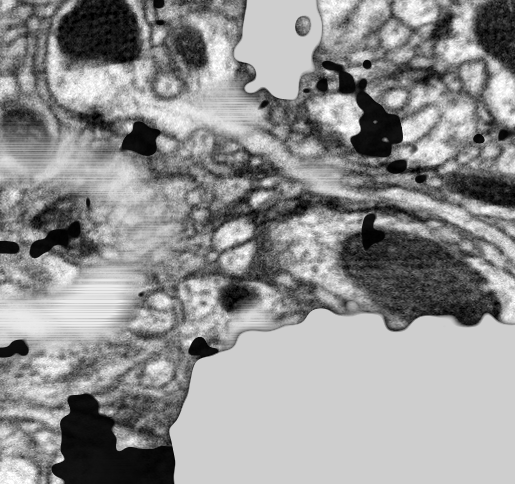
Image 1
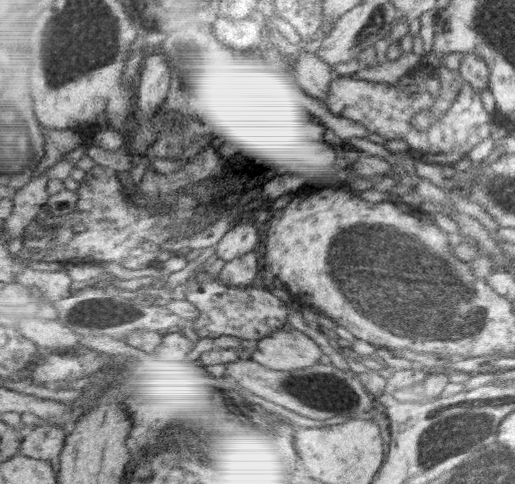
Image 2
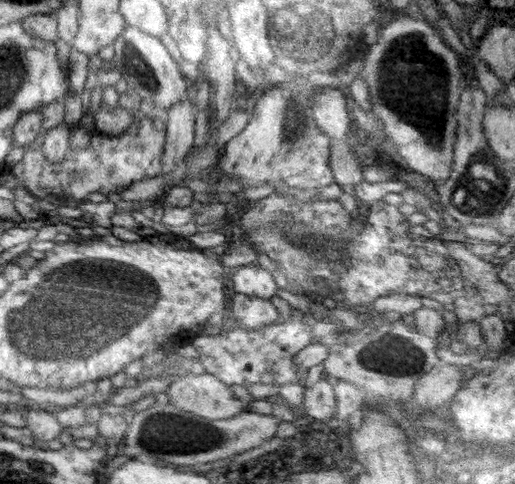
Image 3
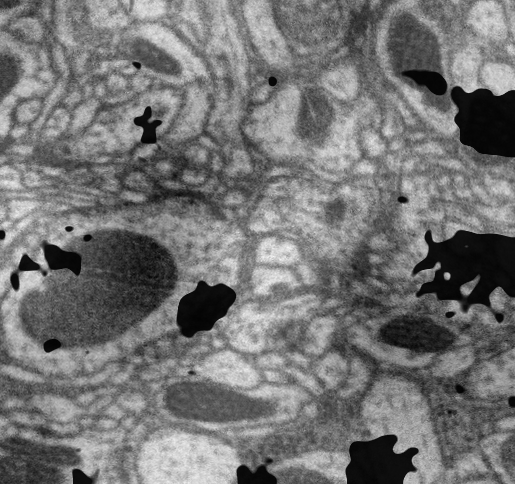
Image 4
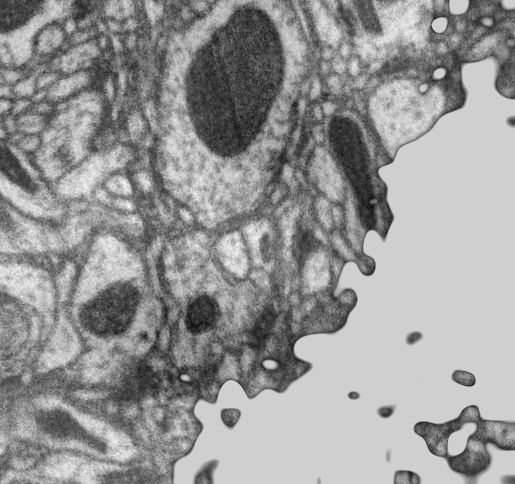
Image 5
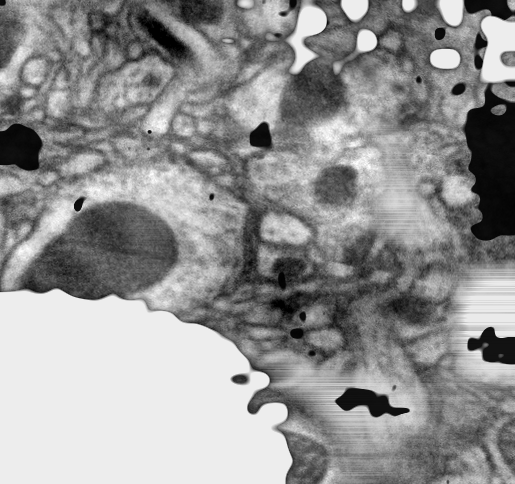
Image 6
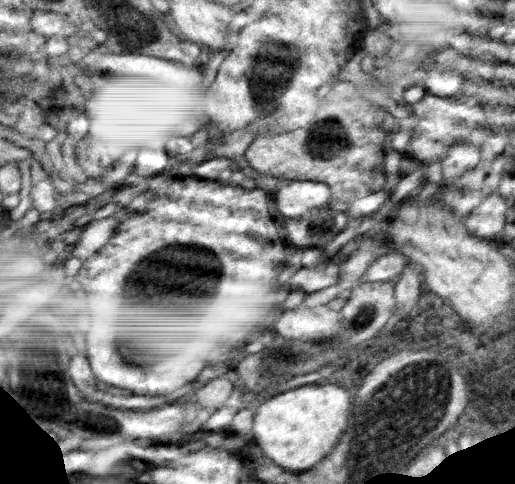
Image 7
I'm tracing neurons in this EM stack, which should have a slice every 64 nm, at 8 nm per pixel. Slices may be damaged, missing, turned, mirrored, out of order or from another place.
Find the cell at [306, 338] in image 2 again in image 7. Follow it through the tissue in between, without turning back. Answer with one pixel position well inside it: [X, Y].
[300, 324]

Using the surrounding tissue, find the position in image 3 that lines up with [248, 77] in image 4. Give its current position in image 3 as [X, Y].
[231, 103]

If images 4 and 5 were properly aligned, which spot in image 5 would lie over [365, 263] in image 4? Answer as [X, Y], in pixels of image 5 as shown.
[251, 338]

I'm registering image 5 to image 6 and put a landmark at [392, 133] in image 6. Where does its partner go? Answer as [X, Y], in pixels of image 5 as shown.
[157, 381]

